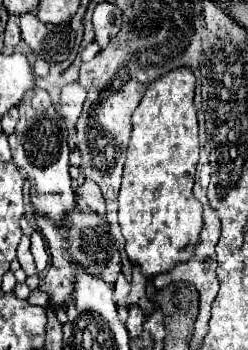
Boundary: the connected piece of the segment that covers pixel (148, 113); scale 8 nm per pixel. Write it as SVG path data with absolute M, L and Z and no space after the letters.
M177 68L147 88L133 112L133 132L119 190L119 224L127 240L125 252L129 260L135 262L147 278L169 272L183 260L189 260L199 244L203 206L193 196L195 166L199 162L193 94L193 70Z

